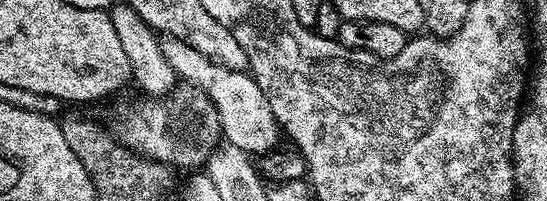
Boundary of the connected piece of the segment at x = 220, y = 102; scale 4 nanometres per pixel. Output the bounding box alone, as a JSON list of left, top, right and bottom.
[166,42,282,154]

